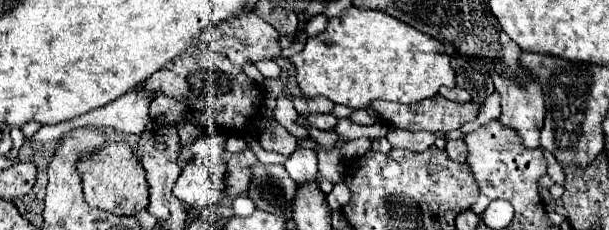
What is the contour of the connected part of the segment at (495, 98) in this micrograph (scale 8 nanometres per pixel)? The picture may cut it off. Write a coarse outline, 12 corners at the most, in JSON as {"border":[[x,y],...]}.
{"border":[[500,96],[487,97],[478,117],[460,128],[467,134],[501,115]]}

